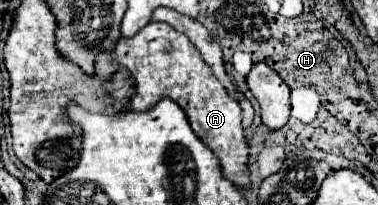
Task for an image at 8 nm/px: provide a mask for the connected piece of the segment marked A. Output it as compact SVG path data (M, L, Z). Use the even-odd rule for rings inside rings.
M149 22L135 36L121 36L113 52L101 52L95 58L95 72L101 78L109 78L119 66L127 66L135 78L135 94L129 100L133 110L149 110L149 106L163 96L177 100L185 110L193 132L217 154L223 176L237 186L249 188L249 172L245 166L249 152L241 126L241 106L213 76L211 68L203 62L199 50L185 34L165 22Z

